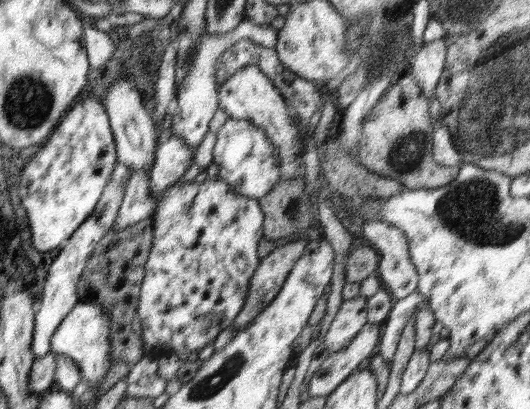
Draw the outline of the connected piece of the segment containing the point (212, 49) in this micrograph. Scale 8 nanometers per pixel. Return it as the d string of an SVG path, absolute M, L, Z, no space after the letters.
M244 17L235 30L229 34L211 34L207 32L207 27L201 30L201 36L197 40L196 47L192 51L190 57L190 69L188 75L184 77L182 84L177 88L176 98L177 107L171 116L171 132L170 135L180 137L187 145L194 151L199 147L205 134L209 131L209 121L213 119L213 114L218 108L218 89L219 85L215 81L216 67L218 61L222 56L223 51L229 46L234 46L242 40L251 40L265 47L276 47L277 44L277 31L270 26L261 26L259 23L250 21L248 17Z

